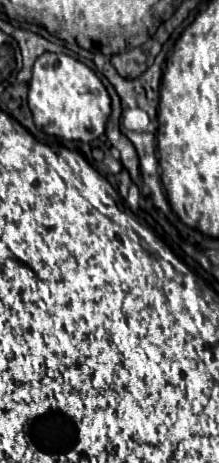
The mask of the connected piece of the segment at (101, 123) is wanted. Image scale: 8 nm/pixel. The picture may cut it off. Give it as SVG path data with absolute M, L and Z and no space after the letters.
M44 52L32 68L28 106L38 130L78 142L92 142L102 136L110 116L110 96L100 78L76 58L54 52Z

